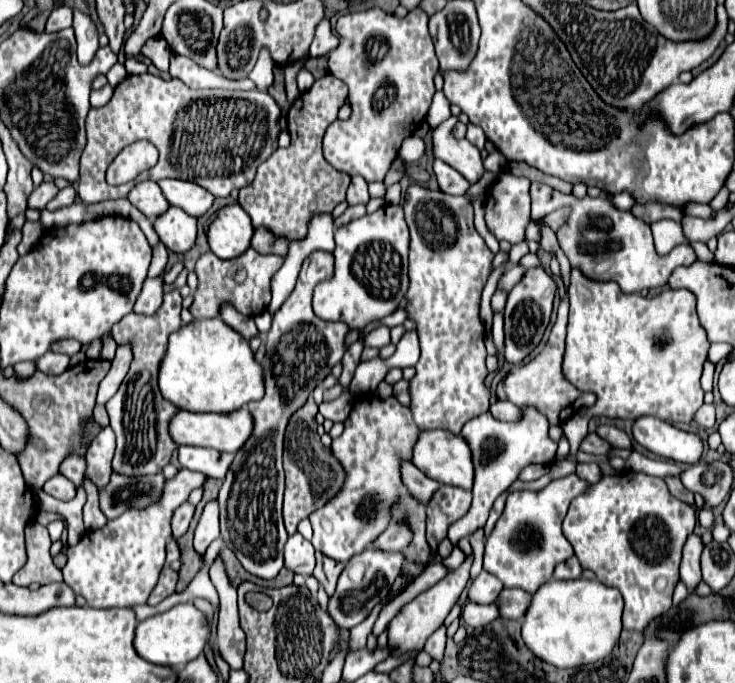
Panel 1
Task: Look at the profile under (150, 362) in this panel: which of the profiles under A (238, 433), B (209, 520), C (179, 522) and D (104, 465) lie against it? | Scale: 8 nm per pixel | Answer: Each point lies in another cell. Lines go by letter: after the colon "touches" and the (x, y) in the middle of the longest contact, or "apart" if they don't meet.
A: touches (170, 432)
B: apart
C: apart
D: touches (115, 447)

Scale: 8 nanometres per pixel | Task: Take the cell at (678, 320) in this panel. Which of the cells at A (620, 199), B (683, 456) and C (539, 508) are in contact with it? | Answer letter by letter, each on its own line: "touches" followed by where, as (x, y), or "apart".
A: apart
B: touches (650, 415)
C: touches (544, 486)

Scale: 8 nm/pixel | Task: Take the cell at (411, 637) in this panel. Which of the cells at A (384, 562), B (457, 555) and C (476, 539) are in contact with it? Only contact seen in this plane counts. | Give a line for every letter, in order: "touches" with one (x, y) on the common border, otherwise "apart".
A: apart
B: touches (461, 564)
C: touches (471, 566)

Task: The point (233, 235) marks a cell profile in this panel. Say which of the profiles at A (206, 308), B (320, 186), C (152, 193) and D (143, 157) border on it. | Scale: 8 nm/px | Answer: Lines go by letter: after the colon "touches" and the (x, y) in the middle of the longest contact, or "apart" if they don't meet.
A: touches (231, 257)
B: touches (246, 213)
C: apart
D: apart

